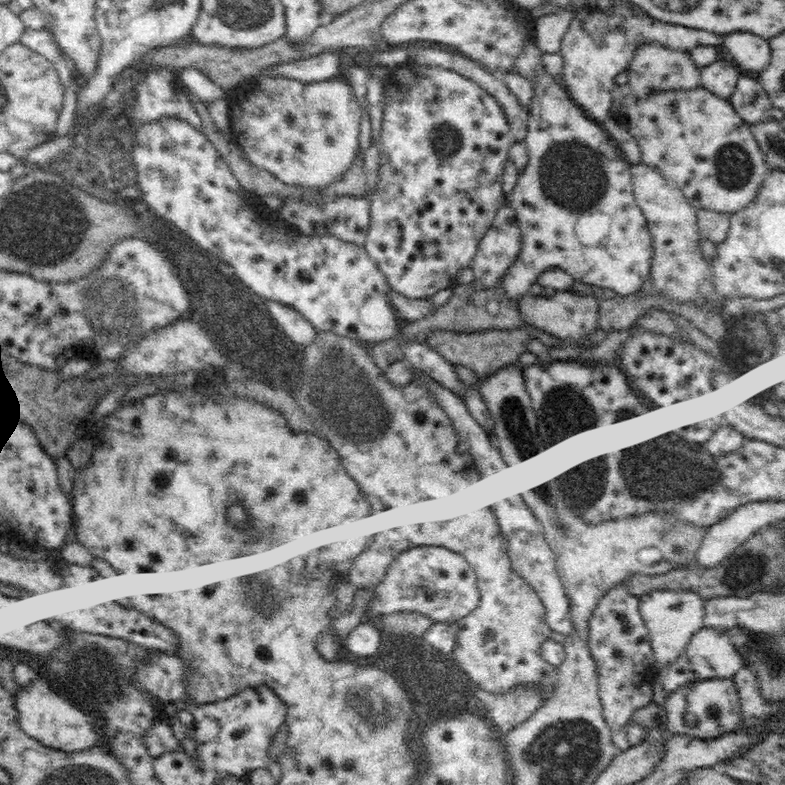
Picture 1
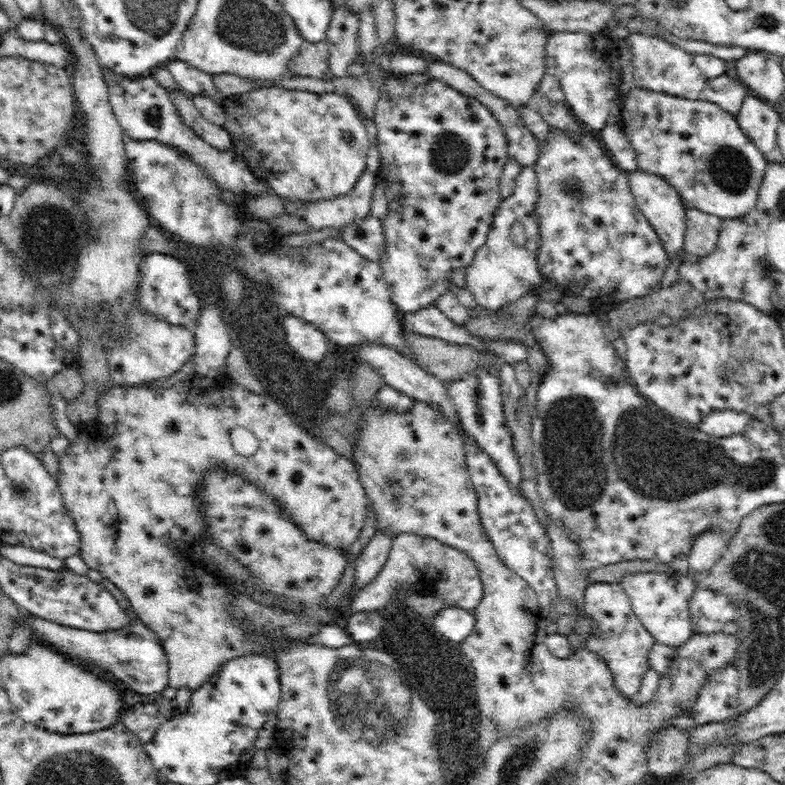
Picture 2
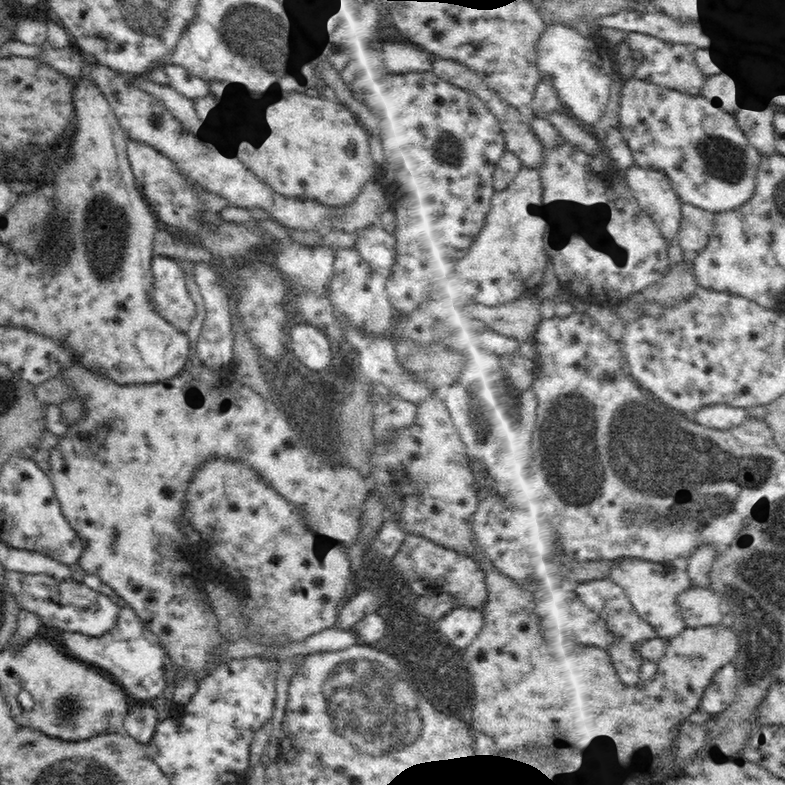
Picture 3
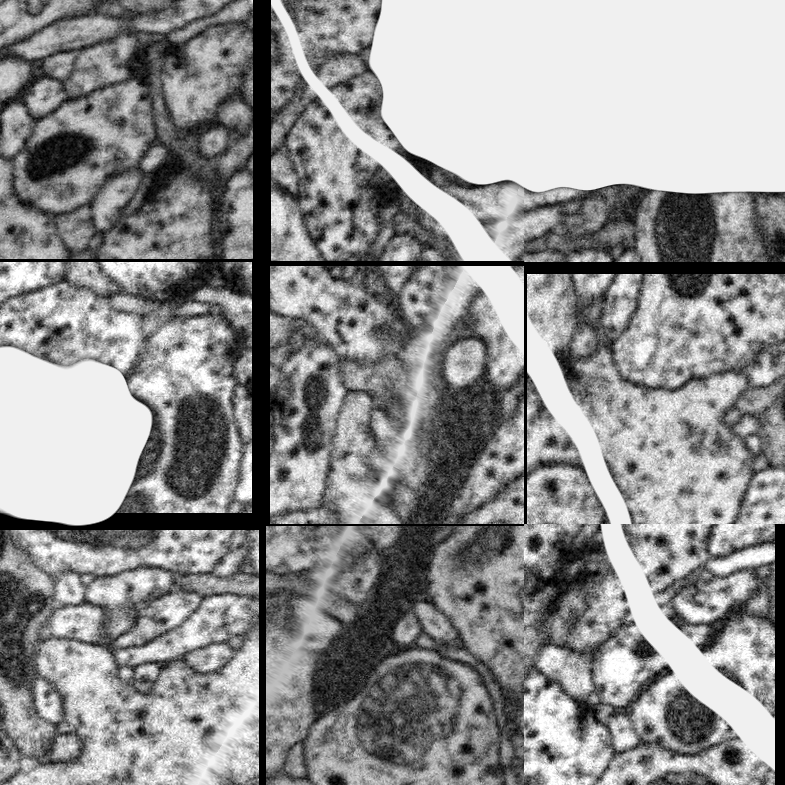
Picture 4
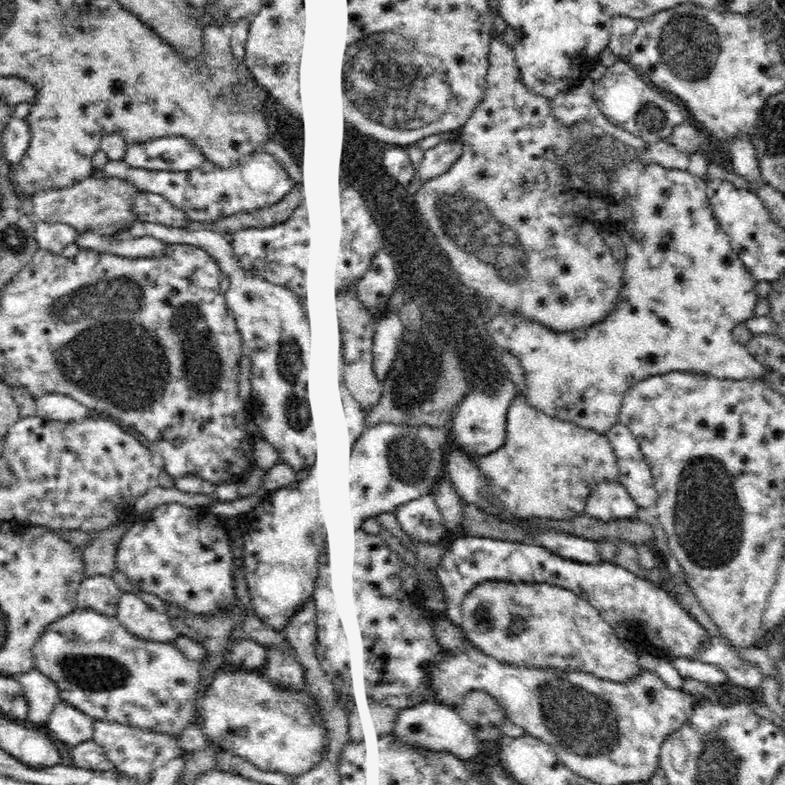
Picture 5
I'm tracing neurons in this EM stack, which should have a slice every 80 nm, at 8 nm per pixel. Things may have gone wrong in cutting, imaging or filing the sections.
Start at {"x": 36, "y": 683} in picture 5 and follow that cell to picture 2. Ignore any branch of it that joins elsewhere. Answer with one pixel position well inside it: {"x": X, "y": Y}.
{"x": 760, "y": 120}

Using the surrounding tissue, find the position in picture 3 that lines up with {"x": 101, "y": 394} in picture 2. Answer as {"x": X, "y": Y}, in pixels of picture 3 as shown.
{"x": 102, "y": 398}

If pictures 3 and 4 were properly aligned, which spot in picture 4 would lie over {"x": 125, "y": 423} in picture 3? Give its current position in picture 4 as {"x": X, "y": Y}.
{"x": 668, "y": 430}

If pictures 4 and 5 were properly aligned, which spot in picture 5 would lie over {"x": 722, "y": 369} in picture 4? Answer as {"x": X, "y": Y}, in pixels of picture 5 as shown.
{"x": 729, "y": 386}

